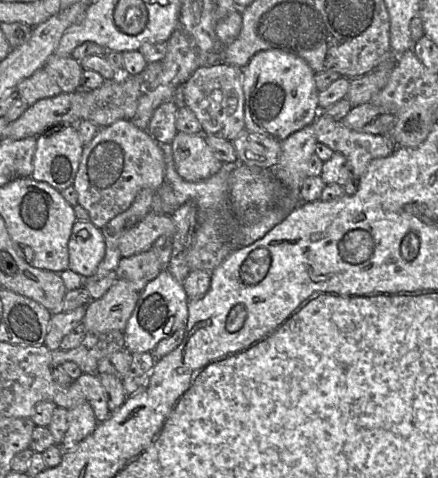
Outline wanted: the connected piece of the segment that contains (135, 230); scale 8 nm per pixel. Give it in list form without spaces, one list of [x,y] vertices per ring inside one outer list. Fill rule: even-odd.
[[[150,211],[140,222],[122,232],[118,248],[122,257],[129,257],[153,248],[162,235],[173,236],[175,225],[170,215]]]

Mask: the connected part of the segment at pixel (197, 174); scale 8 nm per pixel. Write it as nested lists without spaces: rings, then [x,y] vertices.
[[[178,132],[171,142],[171,149],[177,173],[188,182],[205,180],[223,165],[202,133]]]

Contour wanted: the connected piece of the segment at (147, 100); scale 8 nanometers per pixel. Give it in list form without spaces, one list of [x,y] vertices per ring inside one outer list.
[[[160,85],[145,90],[138,99],[137,110],[132,122],[148,131],[148,125],[155,110],[164,102],[176,101],[182,104],[182,85]]]

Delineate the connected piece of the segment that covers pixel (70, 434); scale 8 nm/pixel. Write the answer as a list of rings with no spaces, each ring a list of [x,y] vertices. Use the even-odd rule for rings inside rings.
[[[87,401],[69,409],[67,430],[60,447],[63,451],[73,449],[94,431],[97,424],[93,408]]]

